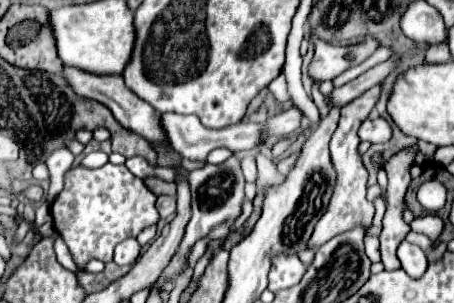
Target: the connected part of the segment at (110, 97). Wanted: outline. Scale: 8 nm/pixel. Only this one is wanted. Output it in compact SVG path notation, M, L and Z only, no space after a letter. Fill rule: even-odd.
M64 67L62 73L60 73L66 83L74 89L74 93L78 93L80 97L84 99L94 99L98 103L102 103L104 107L110 109L110 113L114 115L114 119L126 127L126 129L132 129L136 133L140 133L144 139L148 141L156 141L156 143L162 143L164 141L164 133L160 133L160 123L156 121L158 113L144 101L140 101L130 89L126 89L124 85L124 79L120 75L94 75L94 73L88 73L88 71L82 71L82 69L76 69L76 67Z

